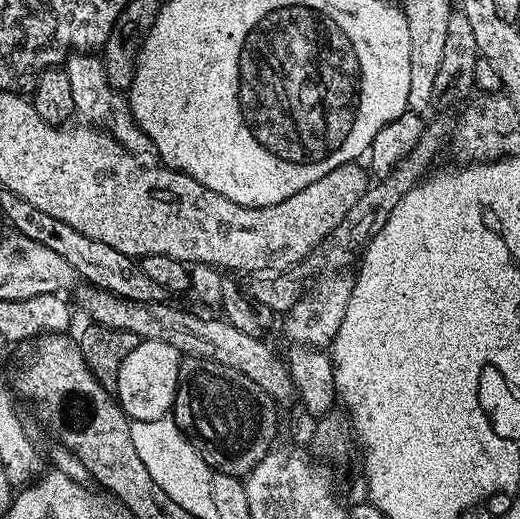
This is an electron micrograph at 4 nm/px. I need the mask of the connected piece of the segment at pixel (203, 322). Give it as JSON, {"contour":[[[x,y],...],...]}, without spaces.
{"contour":[[[91,287],[81,288],[80,305],[89,313],[91,320],[98,325],[114,327],[115,329],[125,329],[145,341],[161,341],[170,343],[182,355],[190,357],[201,357],[210,359],[214,363],[222,363],[222,367],[234,367],[234,371],[242,371],[266,395],[277,403],[293,400],[294,390],[287,360],[280,357],[267,345],[264,337],[245,335],[238,331],[226,319],[216,317],[199,317],[196,313],[187,313],[184,309],[175,309],[172,303],[138,303],[137,301],[127,301],[121,297],[114,296],[113,293],[106,293],[102,289]]]}

